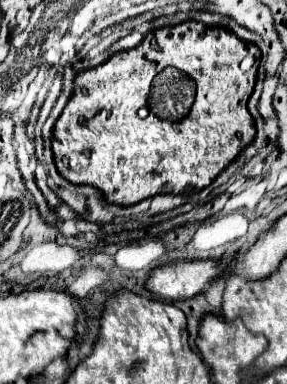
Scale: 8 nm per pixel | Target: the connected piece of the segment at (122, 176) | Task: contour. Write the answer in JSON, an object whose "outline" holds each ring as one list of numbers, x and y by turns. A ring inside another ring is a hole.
{"outline":[[184,21,176,27,164,27,146,35,146,39,128,51,112,55,106,63,86,69,76,75,76,89,64,107,60,119,54,127,54,161,64,179,74,185,92,185,100,189,106,201,114,205,136,205,142,199,154,197,158,193,194,193,208,187,238,155,244,147,254,141,256,125,248,113,248,99,254,91,258,73,260,49,254,43,238,39,226,27,210,27,200,21],[246,55,254,55,256,65,242,69,240,63],[162,67,176,67,188,73,196,81,196,101,190,113,176,123,162,121,158,117,140,119,136,111,140,105,148,103,152,77,156,77]]}

